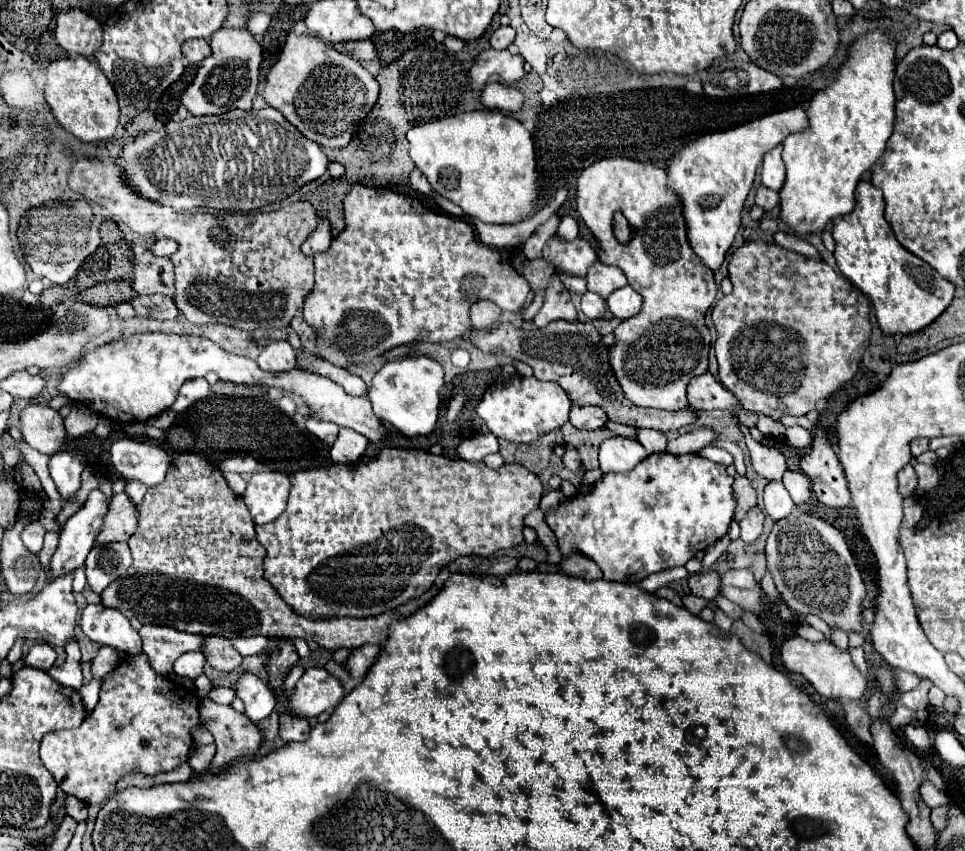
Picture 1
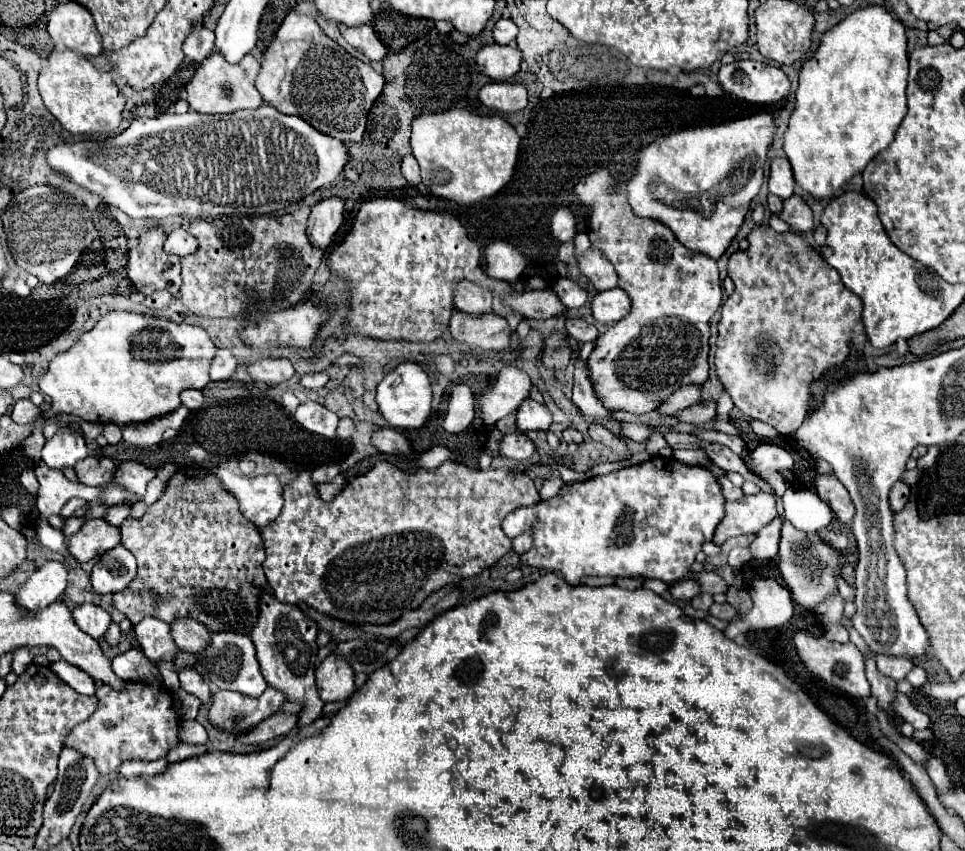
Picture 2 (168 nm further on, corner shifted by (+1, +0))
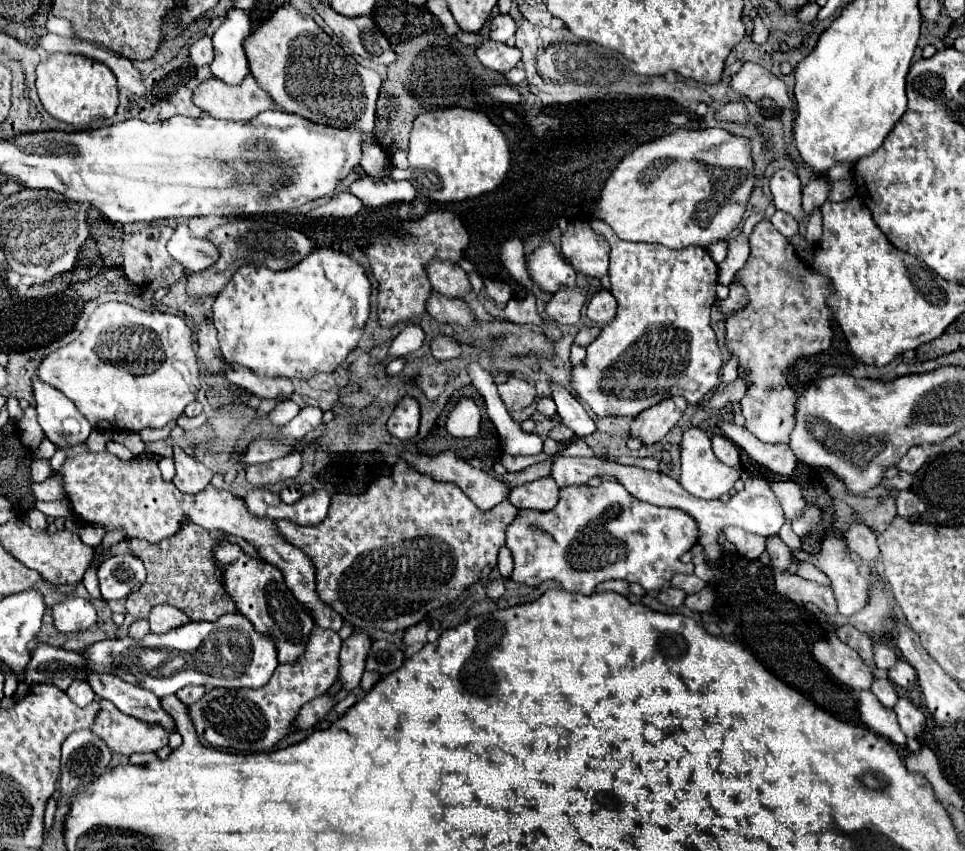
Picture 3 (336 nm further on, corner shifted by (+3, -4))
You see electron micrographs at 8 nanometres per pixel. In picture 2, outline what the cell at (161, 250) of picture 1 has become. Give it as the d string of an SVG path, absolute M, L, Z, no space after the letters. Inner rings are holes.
M178 228L168 234L164 250L170 254L176 254L176 256L188 256L198 250L198 240L194 240L194 236L188 230Z

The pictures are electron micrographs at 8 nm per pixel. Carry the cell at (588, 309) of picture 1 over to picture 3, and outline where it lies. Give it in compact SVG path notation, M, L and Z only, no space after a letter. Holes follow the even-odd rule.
M552 244L540 246L534 254L526 258L528 272L536 284L546 292L558 292L560 288L576 286L576 272L566 264Z

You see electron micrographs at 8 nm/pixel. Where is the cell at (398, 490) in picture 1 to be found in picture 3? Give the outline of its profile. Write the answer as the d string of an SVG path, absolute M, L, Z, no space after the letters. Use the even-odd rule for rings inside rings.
M402 460L390 476L378 478L360 494L334 493L330 512L320 524L300 526L292 520L276 520L276 526L284 540L310 556L316 568L316 592L326 606L358 630L396 632L422 622L434 608L454 602L468 586L486 578L496 566L506 526L516 512L510 500L482 512L456 484L422 476Z

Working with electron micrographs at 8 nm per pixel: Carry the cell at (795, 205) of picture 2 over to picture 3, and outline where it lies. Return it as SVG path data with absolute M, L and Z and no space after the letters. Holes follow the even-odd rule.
M824 178L812 180L808 186L802 188L802 208L804 208L804 212L808 214L808 212L820 208L826 202L826 196L828 196L828 180L824 180Z

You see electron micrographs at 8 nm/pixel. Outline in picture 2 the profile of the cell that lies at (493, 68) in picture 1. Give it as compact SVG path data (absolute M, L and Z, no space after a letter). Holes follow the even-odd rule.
M490 44L480 48L476 54L476 64L480 72L492 80L508 80L520 70L522 54L514 46Z

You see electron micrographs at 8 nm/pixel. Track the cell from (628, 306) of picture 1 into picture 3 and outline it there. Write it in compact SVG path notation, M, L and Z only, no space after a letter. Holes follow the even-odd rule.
M610 290L596 292L588 304L588 310L586 310L588 318L598 324L612 322L616 318L616 312L618 312L618 302Z

